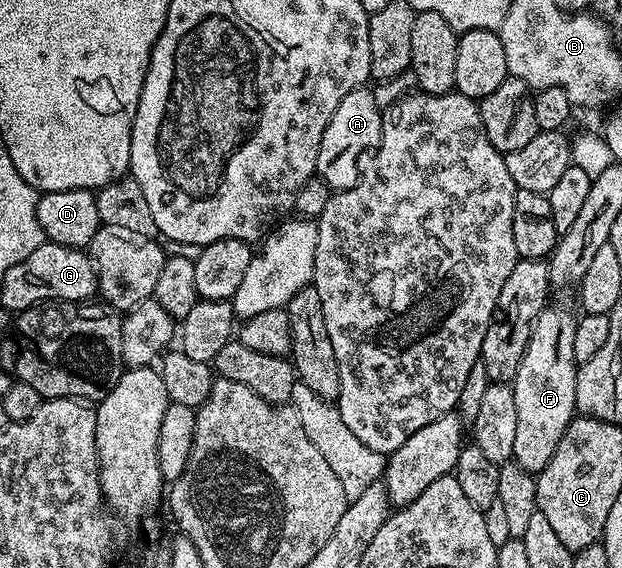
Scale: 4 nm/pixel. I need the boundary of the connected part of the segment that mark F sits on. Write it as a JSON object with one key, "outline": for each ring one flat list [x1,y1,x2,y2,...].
{"outline":[[554,304,547,305,534,322,528,348,524,352,524,360,512,383,516,396,516,441,512,444,513,461,529,472,544,469,548,460,552,460,552,452,556,452,556,444,560,444,568,424,576,416,574,405,576,404,576,376,579,363,575,362,572,356,572,336,576,336,575,321,576,314,572,311,565,310,562,306,554,306]]}

